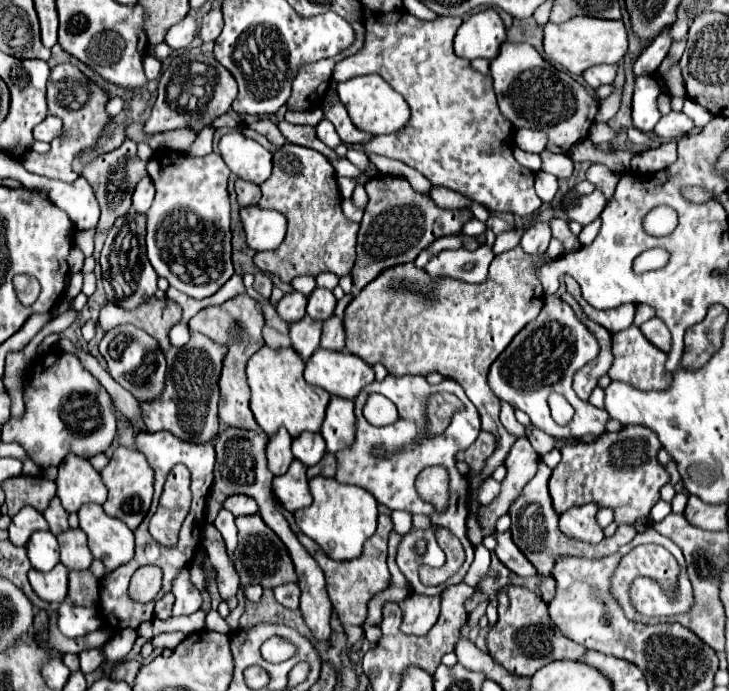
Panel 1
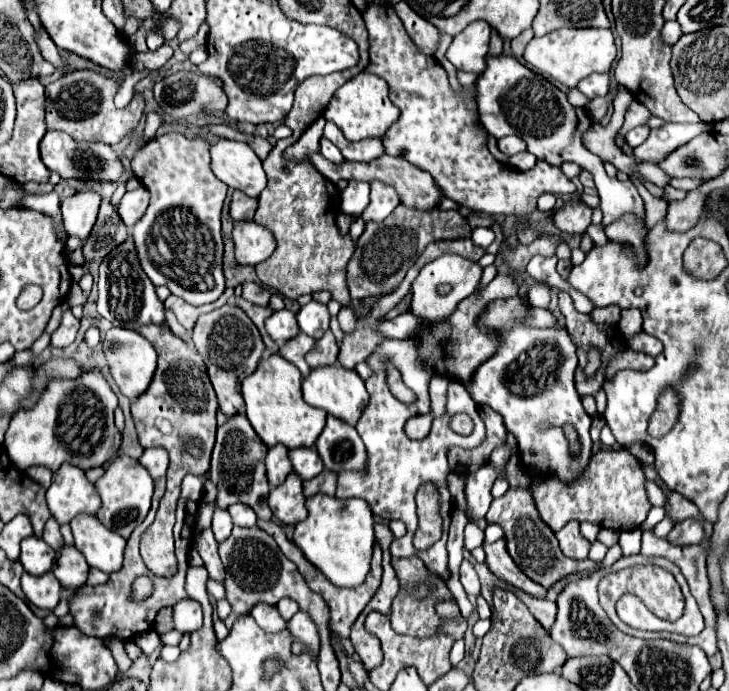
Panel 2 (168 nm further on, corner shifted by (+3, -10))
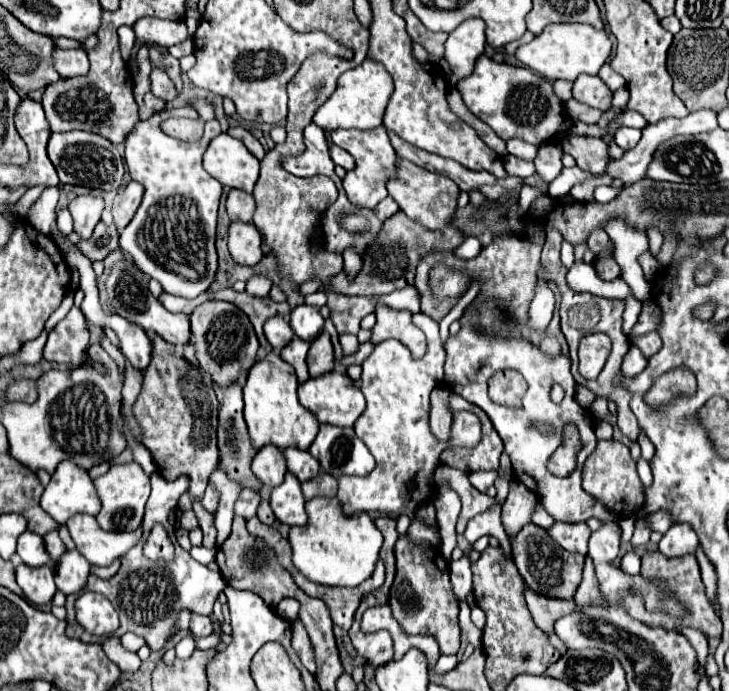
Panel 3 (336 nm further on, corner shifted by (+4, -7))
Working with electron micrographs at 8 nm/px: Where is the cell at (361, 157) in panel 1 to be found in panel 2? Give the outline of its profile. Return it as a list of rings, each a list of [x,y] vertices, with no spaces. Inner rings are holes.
[[[371,182],[371,202],[363,210],[361,218],[365,222],[381,222],[385,220],[397,206],[399,206],[399,196],[391,186],[383,186],[381,182]]]

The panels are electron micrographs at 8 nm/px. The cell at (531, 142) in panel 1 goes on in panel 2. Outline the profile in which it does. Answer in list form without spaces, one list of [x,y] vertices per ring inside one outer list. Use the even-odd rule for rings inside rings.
[[[523,152],[523,154],[515,154],[509,158],[509,164],[517,170],[531,170],[535,166],[537,158],[531,152]]]

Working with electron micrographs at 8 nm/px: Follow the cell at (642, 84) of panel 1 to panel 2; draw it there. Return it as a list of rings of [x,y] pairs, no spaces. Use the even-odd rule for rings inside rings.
[[[637,126],[637,128],[633,128],[633,130],[627,132],[625,142],[627,142],[631,148],[635,148],[635,146],[643,144],[643,140],[645,140],[647,136],[649,136],[649,128],[647,128],[647,126]]]

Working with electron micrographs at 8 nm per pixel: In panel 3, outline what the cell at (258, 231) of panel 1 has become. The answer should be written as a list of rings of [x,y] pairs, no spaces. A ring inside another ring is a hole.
[[[236,221],[230,225],[228,249],[236,263],[256,265],[262,259],[262,237],[252,223]]]

